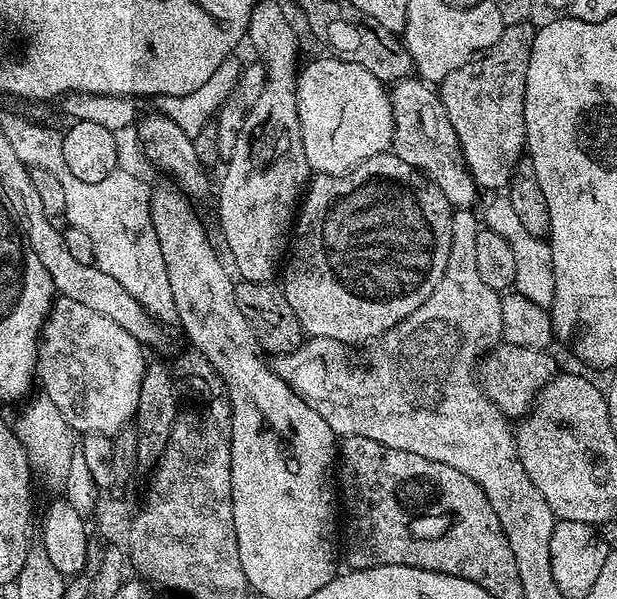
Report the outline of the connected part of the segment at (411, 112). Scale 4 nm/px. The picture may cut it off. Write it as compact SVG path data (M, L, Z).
M413 75L392 86L389 93L389 103L393 108L392 152L399 159L403 159L403 163L434 181L450 205L472 208L479 196L479 190L468 175L465 158L461 156L461 145L457 142L457 136L444 109L441 108L440 96L429 89L432 88L426 82Z

